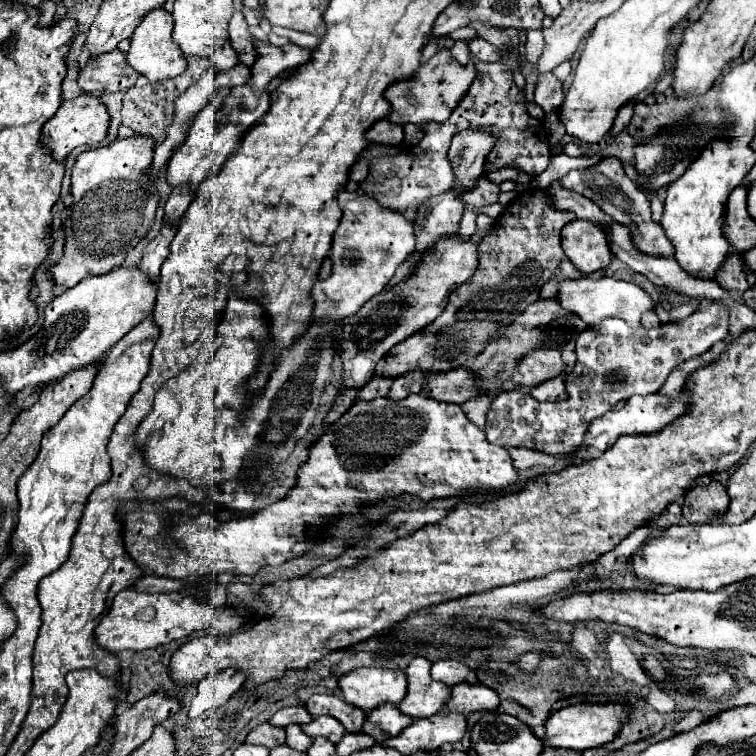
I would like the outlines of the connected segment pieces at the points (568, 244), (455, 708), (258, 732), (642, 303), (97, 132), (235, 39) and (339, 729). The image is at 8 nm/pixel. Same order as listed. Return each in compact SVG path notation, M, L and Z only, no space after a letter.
M573 220L561 232L561 246L565 256L583 274L605 270L611 262L611 250L601 228L587 220Z
M455 684L453 686L453 696L449 704L443 710L449 712L479 712L479 710L495 710L499 706L499 694L483 684Z
M261 724L261 726L257 726L255 730L249 732L245 742L247 744L259 744L259 746L265 746L265 748L275 748L275 746L285 744L285 730L275 728L271 724Z
M581 276L575 280L563 280L557 288L557 300L561 308L577 314L587 324L599 324L605 318L621 318L631 328L637 328L641 324L641 314L653 308L653 300L637 284L615 280L609 276L601 276L601 278Z
M81 94L79 98L75 100L65 100L61 104L61 108L57 110L57 114L45 122L43 126L43 144L51 150L51 154L55 154L55 160L63 162L73 148L77 146L97 146L105 134L107 134L107 128L109 128L109 112L107 112L107 106L103 104L103 100L99 96L93 96L93 94Z
M235 10L229 22L229 42L237 50L239 62L251 68L257 60L257 46L255 46L255 38L249 32L249 24L241 10Z
M317 716L317 718L313 718L313 722L303 724L301 728L307 736L311 736L311 738L323 736L323 738L331 740L333 744L339 744L339 740L345 734L343 724L339 724L339 720L335 720L333 716Z

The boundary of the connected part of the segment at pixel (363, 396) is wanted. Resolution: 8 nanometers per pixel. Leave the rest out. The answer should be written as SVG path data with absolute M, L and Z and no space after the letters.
M379 372L375 374L375 378L371 380L371 382L367 382L361 390L359 390L359 394L357 394L357 400L373 400L373 398L377 398L377 396L385 396L387 394L387 390L389 390L389 386L391 386L391 378L385 378L385 376L381 376Z

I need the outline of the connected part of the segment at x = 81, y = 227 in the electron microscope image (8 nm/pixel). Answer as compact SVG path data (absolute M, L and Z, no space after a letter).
M131 136L117 138L109 146L87 150L77 158L71 176L75 202L71 216L63 222L67 238L65 254L61 262L51 268L57 286L71 288L87 276L107 274L119 268L127 252L145 238L159 204L155 180L147 172L153 164L153 150L155 140L151 136Z

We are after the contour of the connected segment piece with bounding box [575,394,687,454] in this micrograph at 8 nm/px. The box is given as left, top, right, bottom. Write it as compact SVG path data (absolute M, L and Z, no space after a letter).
M649 394L649 396L631 396L625 402L625 408L621 410L609 410L603 416L595 418L591 422L591 428L587 428L587 434L583 436L583 442L577 446L577 452L595 448L595 450L607 450L611 444L615 444L615 440L623 434L649 434L649 432L659 432L659 428L667 426L671 420L675 420L677 416L683 414L683 404L685 404L685 396L677 398L677 400L667 400L667 396L659 396L659 394Z

